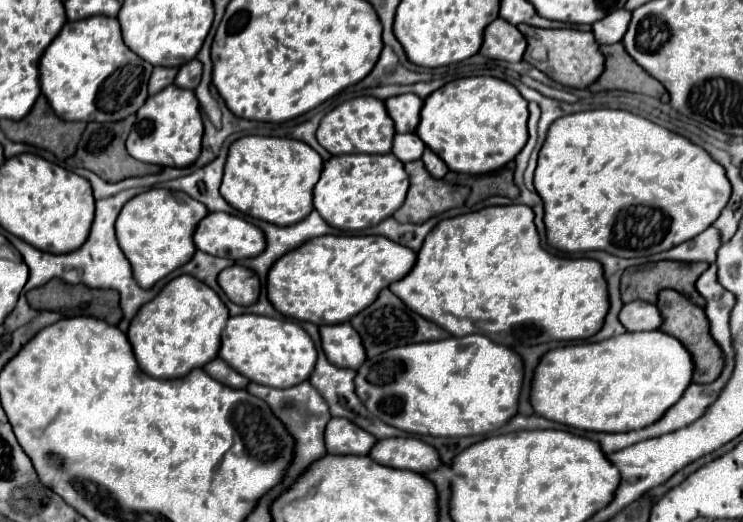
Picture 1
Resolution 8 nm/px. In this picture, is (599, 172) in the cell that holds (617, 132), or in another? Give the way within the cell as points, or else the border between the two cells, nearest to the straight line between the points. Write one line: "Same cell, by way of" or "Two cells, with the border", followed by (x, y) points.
Same cell, by way of (616, 162), (602, 173)

